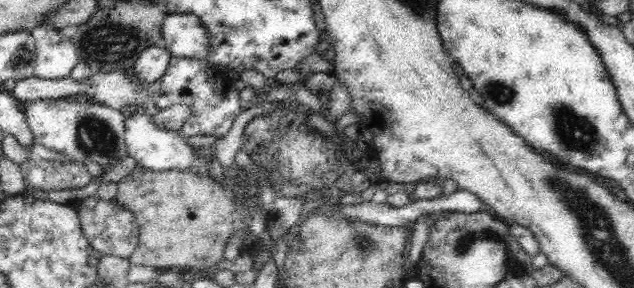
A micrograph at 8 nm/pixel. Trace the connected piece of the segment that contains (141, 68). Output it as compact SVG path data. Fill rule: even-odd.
M151 45L142 50L139 53L139 58L136 58L133 66L134 74L139 80L150 86L165 74L171 57L169 49Z

